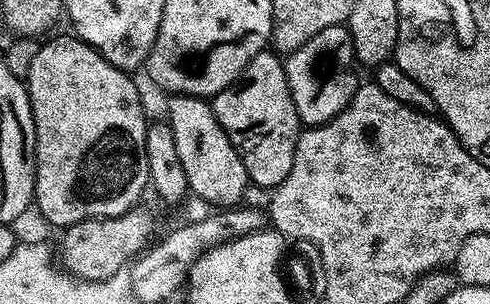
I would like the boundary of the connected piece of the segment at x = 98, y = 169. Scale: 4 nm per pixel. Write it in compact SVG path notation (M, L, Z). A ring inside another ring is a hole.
M48 38L48 43L40 46L25 80L35 118L33 203L52 225L70 225L92 217L120 215L136 206L140 202L139 191L149 187L145 157L145 133L149 119L139 112L139 91L131 87L132 76L116 69L104 55L86 46L82 39L70 38Z

